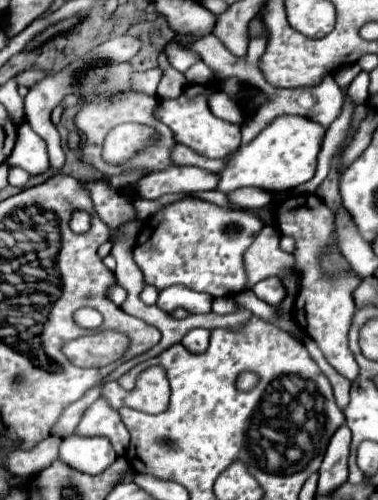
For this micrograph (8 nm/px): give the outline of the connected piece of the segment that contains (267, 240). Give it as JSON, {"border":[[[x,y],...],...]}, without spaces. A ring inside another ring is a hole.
{"border":[[[265,226],[261,234],[253,240],[249,250],[245,250],[245,274],[249,276],[249,286],[243,292],[251,290],[259,280],[275,276],[286,280],[286,287],[295,296],[299,290],[299,274],[295,274],[293,256],[279,248],[281,232],[275,226]]]}

